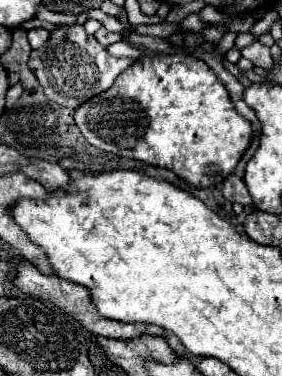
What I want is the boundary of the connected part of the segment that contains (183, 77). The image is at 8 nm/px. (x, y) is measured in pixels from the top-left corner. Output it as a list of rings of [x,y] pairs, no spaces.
[[[143,54],[115,78],[115,84],[109,90],[83,102],[75,110],[73,118],[91,146],[123,158],[143,160],[147,164],[173,170],[179,178],[197,188],[221,184],[235,170],[251,142],[251,122],[233,108],[223,82],[203,60],[187,54]]]

